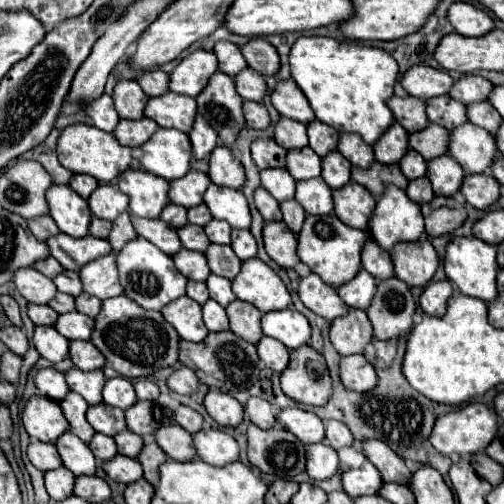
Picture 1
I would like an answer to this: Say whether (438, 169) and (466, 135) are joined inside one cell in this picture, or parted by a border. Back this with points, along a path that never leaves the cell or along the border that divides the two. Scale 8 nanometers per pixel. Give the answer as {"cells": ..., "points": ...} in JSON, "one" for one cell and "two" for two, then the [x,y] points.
{"cells":"two","points":[[449,154],[451,155],[451,158],[455,159],[455,162],[459,163],[459,166],[462,166],[465,175]]}

